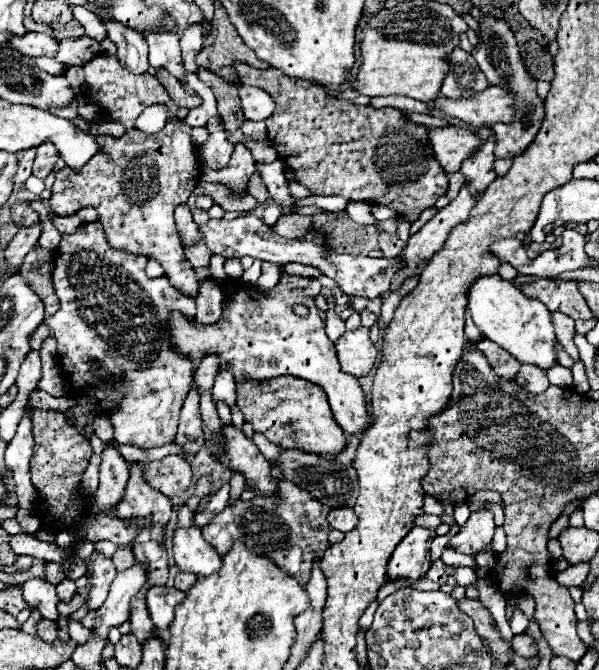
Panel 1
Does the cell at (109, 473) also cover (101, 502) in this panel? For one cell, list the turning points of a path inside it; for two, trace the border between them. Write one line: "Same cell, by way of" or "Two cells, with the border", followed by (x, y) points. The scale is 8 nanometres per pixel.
Same cell, by way of (104, 488)

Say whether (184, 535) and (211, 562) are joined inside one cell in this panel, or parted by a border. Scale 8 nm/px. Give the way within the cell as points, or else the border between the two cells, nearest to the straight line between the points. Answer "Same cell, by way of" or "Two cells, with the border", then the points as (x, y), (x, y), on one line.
Same cell, by way of (204, 563)

